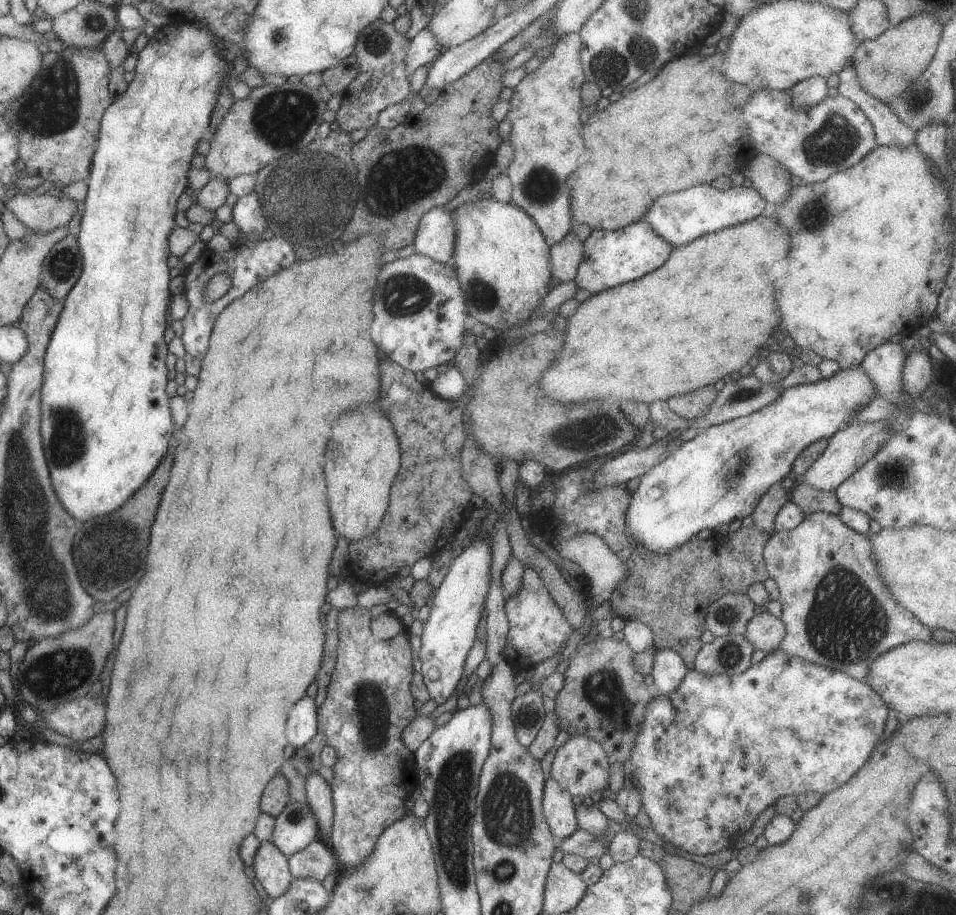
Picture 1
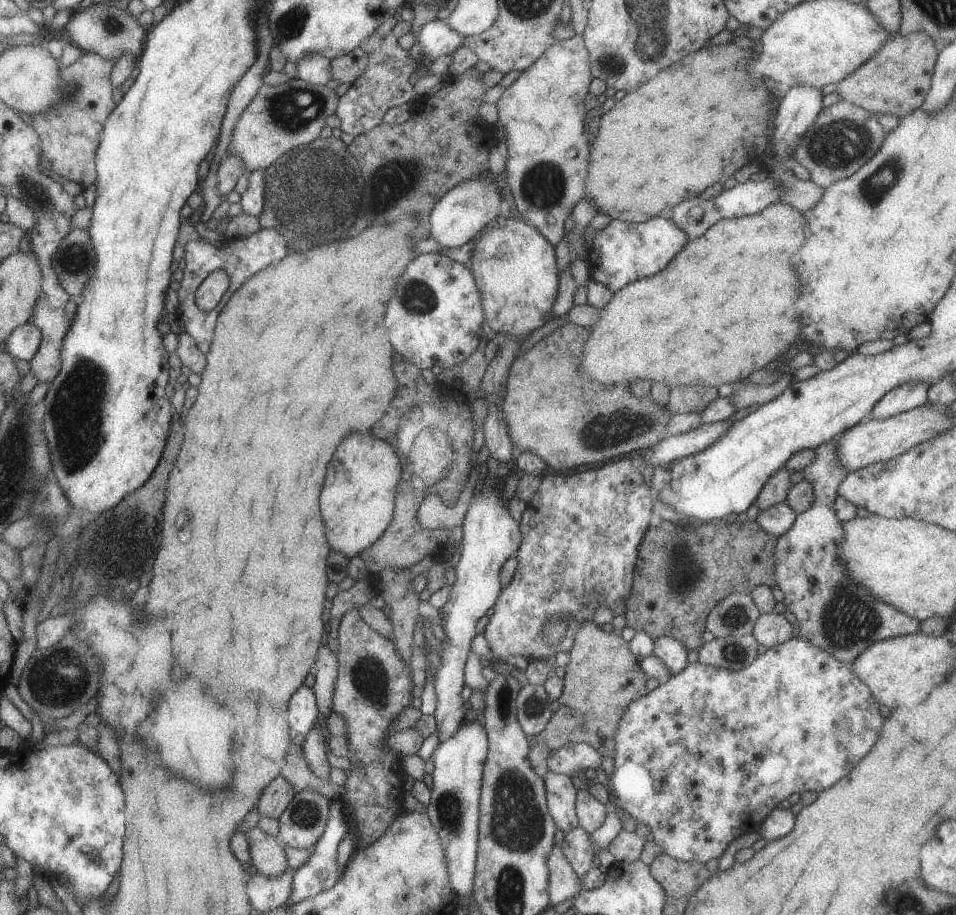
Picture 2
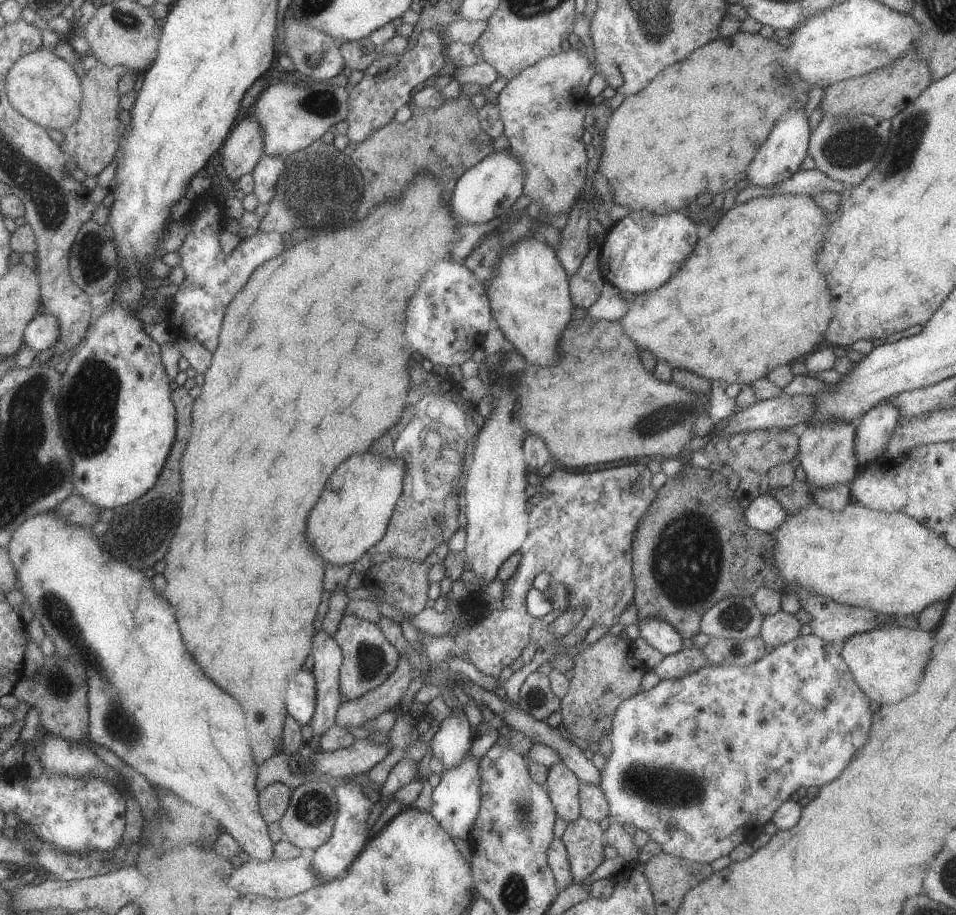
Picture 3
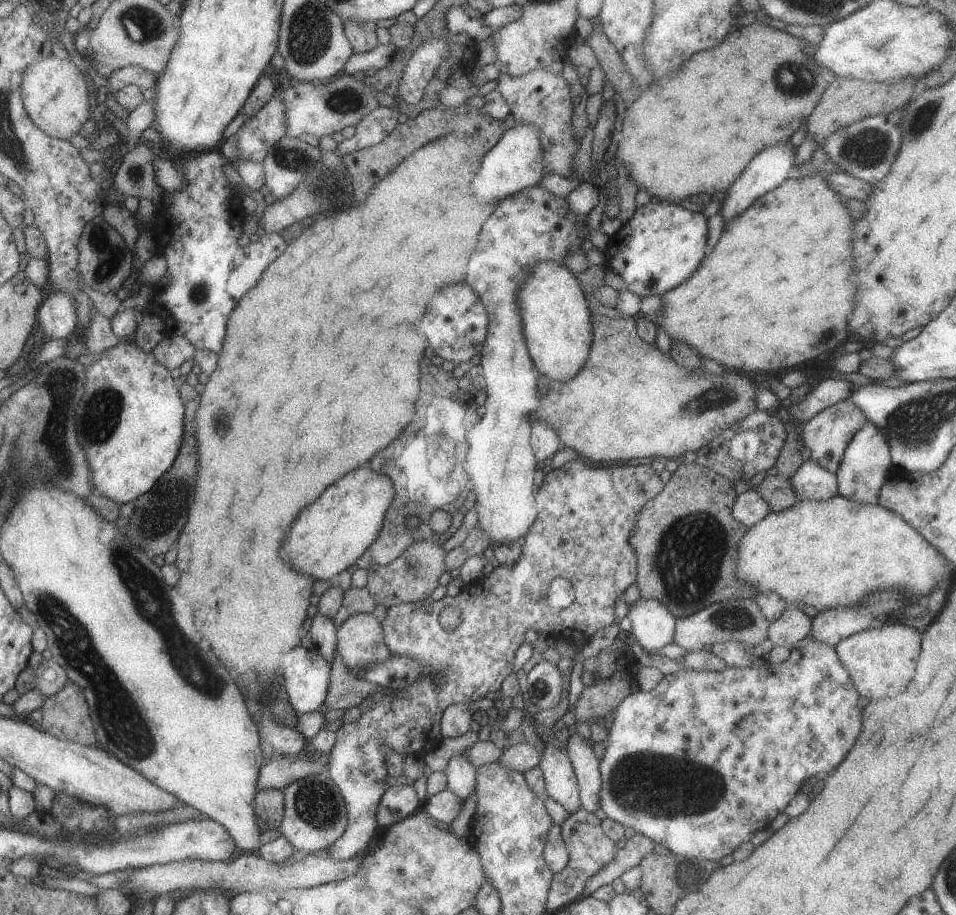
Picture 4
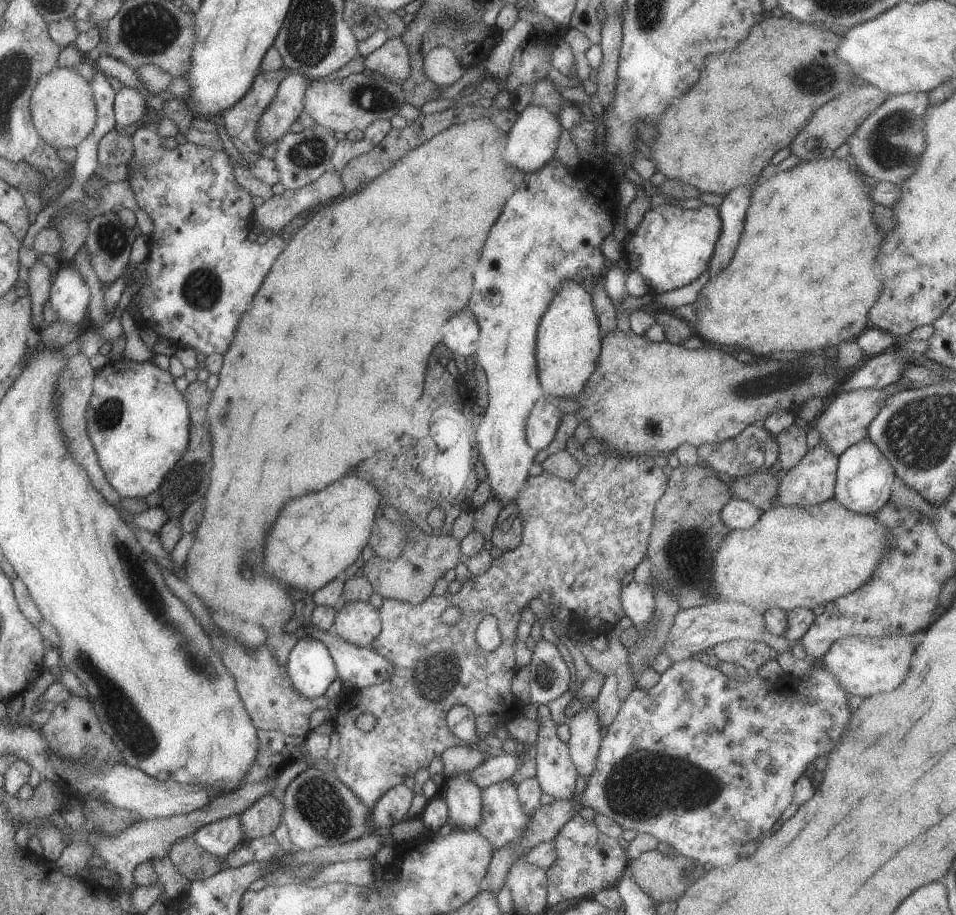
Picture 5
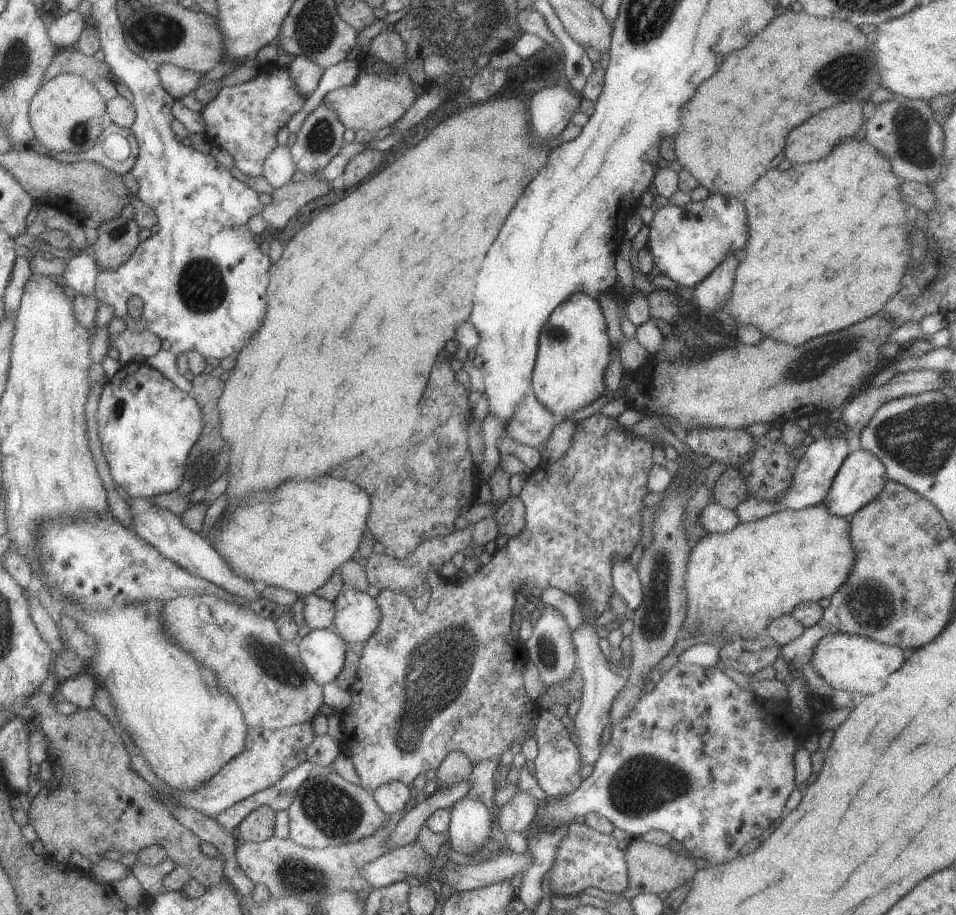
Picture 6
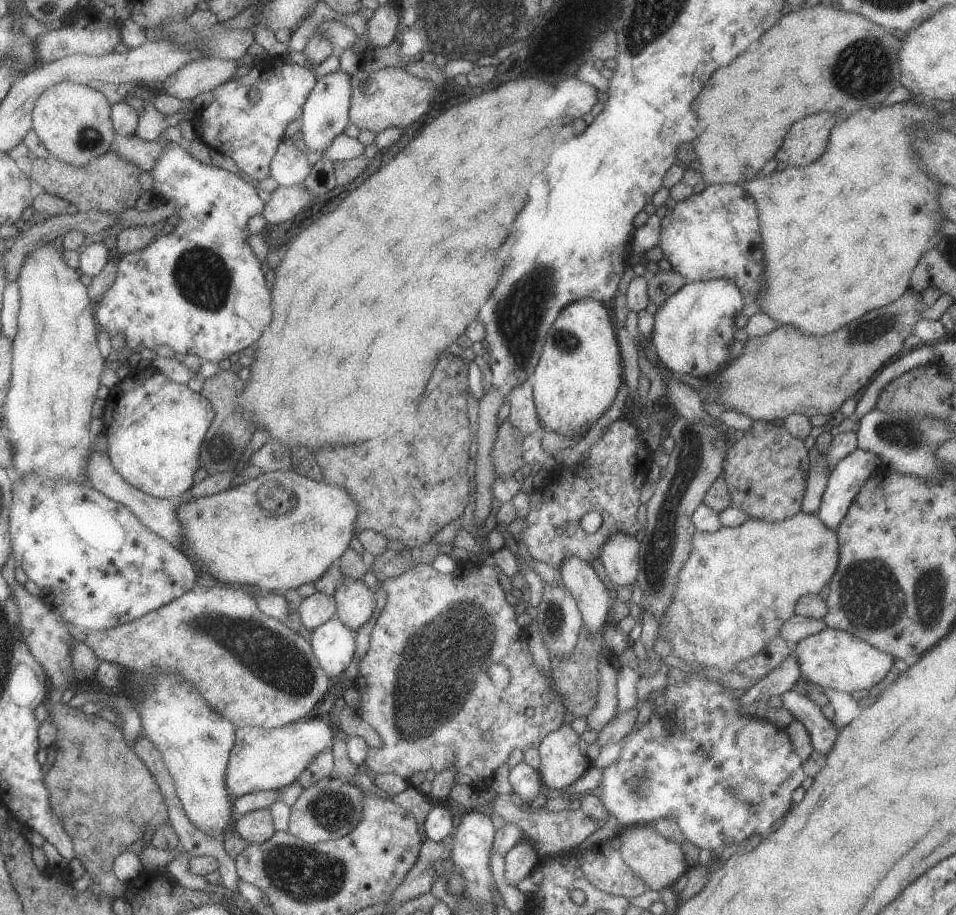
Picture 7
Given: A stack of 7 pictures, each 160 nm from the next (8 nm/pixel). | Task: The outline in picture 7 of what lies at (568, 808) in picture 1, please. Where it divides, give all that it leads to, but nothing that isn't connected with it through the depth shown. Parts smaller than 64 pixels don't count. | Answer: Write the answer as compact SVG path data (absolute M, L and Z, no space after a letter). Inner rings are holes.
M567 723L541 739L537 748L540 756L537 770L548 789L571 786L591 767L591 762L579 751L580 742L579 736Z

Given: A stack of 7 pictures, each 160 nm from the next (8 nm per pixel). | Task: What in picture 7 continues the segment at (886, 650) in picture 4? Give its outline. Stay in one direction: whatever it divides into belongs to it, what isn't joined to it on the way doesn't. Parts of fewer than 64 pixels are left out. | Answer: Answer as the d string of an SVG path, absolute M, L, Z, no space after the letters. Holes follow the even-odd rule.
M827 626L818 633L798 640L795 643L793 654L801 676L809 683L816 684L822 689L835 689L849 694L861 689L869 690L893 666L891 656L873 648L850 632Z

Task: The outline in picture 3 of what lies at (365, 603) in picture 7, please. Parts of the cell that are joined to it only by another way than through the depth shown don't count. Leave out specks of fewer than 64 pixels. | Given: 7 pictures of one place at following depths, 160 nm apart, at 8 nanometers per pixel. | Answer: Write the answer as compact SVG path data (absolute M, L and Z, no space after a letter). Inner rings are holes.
M344 614L333 637L342 652L338 689L343 700L356 699L367 691L377 688L395 670L401 657L375 623L355 615Z

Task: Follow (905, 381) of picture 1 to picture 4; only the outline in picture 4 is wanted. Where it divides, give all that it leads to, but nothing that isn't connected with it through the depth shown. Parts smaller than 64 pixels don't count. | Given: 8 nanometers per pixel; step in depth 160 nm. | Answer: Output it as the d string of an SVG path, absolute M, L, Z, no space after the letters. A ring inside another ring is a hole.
M868 422L859 429L843 451L838 469L836 483L838 494L847 500L866 505L878 504L878 491L890 478L892 462L890 450L881 431Z

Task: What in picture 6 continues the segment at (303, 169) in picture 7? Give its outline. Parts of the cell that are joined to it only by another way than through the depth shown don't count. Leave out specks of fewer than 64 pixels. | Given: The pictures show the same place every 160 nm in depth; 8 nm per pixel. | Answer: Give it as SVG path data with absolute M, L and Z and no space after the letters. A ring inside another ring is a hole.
M277 145L263 163L262 176L274 188L288 185L296 179L296 166L289 152L288 145Z

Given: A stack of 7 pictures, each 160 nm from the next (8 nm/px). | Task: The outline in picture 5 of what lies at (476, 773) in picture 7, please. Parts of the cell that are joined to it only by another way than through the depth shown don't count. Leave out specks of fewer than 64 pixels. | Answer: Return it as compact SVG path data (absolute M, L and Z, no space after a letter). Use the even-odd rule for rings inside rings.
M573 436L569 437L566 440L565 448L564 449L571 456L573 456L573 458L575 458L575 460L578 460L578 463L580 464L579 472L578 472L578 474L576 475L576 478L573 481L568 481L568 480L556 477L555 475L549 474L549 472L545 472L545 470L542 470L539 474L536 474L535 476L528 476L524 480L523 489L521 489L518 492L518 496L514 500L517 503L517 506L519 507L519 510L520 510L519 514L520 514L520 519L521 519L521 524L522 524L522 535L521 535L521 538L520 538L520 543L514 549L511 549L511 550L508 550L508 551L503 551L498 558L495 558L495 559L493 559L491 561L489 568L487 568L487 570L485 570L485 572L483 572L483 574L479 574L476 577L471 576L471 578L467 579L467 581L462 584L462 587L461 587L461 589L458 592L449 593L448 591L445 591L442 595L433 595L431 593L429 596L427 596L427 598L421 604L418 604L418 605L412 605L412 604L409 604L409 603L406 603L406 602L403 602L403 601L398 601L398 600L395 600L395 599L382 599L381 606L378 608L378 615L379 615L379 618L380 618L380 631L379 631L379 634L377 634L377 636L372 640L372 643L370 644L370 647L377 654L380 654L383 658L385 658L385 660L388 660L390 662L390 664L392 665L392 675L388 678L387 682L385 682L385 683L379 683L379 684L376 684L376 685L373 685L373 686L370 686L370 687L363 687L362 689L359 689L359 692L356 693L357 696L353 696L353 698L355 698L355 700L353 700L353 698L349 698L349 700L347 700L347 698L345 698L345 700L343 700L343 702L341 702L341 706L338 706L339 712L337 711L336 715L333 716L333 726L335 728L335 731L338 733L339 744L340 744L339 754L337 756L337 759L335 759L335 760L332 761L333 764L334 764L334 772L333 772L333 774L336 776L337 779L339 779L343 784L345 784L345 786L347 788L350 788L350 790L354 792L354 795L359 800L361 800L361 802L366 807L371 808L373 806L373 803L386 790L389 790L391 787L394 787L395 785L400 785L401 783L404 782L404 779L406 777L413 778L413 776L417 772L417 770L419 770L419 769L427 769L428 766L429 766L429 763L435 757L439 757L440 754L446 748L456 747L456 746L477 747L477 746L474 746L473 743L463 742L460 738L457 738L455 736L450 736L449 735L449 730L448 730L448 728L446 726L445 713L452 706L465 705L465 706L467 706L467 708L469 708L469 710L471 710L471 712L473 712L473 714L475 716L474 723L475 723L475 728L476 728L476 735L478 736L478 739L480 741L484 741L484 740L487 740L488 737L492 737L492 734L493 734L492 730L496 727L496 725L498 725L498 726L504 726L505 722L507 722L507 720L508 720L507 718L509 718L509 716L513 716L513 714L509 714L509 712L520 712L520 710L513 710L513 707L515 706L514 705L514 703L515 703L515 697L511 693L511 689L509 689L509 687L511 686L511 678L513 678L513 675L517 671L517 667L516 667L516 665L514 663L513 651L512 651L512 648L511 648L511 644L513 644L513 641L516 638L516 636L515 636L515 628L517 628L517 624L519 622L521 622L521 619L519 617L519 614L521 612L521 608L523 608L523 606L527 606L528 602L532 598L538 597L539 593L542 590L547 591L551 596L553 596L554 601L556 602L556 604L558 606L561 606L563 608L567 608L569 612L573 612L573 616L576 619L576 621L578 621L578 620L589 620L589 626L591 626L591 630L593 630L593 632L597 632L597 630L609 630L609 628L611 628L611 626L616 626L616 623L619 621L619 619L624 616L624 612L623 612L623 609L621 608L621 603L620 603L620 590L621 590L621 587L622 587L622 585L621 585L621 578L623 578L623 576L625 576L625 574L627 574L627 572L629 572L631 570L633 571L633 569L635 568L635 566L637 566L637 564L639 564L639 562L641 562L642 558L646 556L646 546L648 545L648 536L649 536L649 533L650 533L650 530L651 530L652 520L653 520L653 517L654 517L653 516L654 504L655 504L655 502L657 502L657 500L659 500L659 497L662 495L662 492L665 489L665 484L668 481L668 479L663 475L663 470L661 469L661 467L659 467L653 461L653 456L654 455L651 454L651 453L643 453L643 454L635 455L635 456L633 456L633 455L625 456L625 455L617 454L617 452L611 452L611 453L609 453L609 452L603 452L601 454L596 454L596 455L588 456L588 455L585 455L585 453L583 453L582 445L580 445L575 440L575 438ZM447 607L457 607L457 608L459 608L459 610L461 610L461 616L459 617L459 620L457 622L455 622L455 624L445 624L440 619L440 616L441 616L441 613L443 612L443 609L447 608ZM487 615L491 615L491 616L494 616L496 618L497 628L498 628L500 637L502 638L502 643L497 648L495 648L495 650L492 650L492 651L484 651L483 649L481 649L480 646L475 642L475 637L474 637L474 632L475 632L477 624L479 624L479 622L481 622L483 620L483 617L487 616ZM363 712L369 712L369 714L372 714L374 716L374 718L375 718L375 724L374 724L373 728L371 728L371 730L366 731L366 732L361 731L360 729L357 729L357 726L355 726L355 723L354 723L355 722L355 718L357 718L357 716L359 716L359 714L363 714Z

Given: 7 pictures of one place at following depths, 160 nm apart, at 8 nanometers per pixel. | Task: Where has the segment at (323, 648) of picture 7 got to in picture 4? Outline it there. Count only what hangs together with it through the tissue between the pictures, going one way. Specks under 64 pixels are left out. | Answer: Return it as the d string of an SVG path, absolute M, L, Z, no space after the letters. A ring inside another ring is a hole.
M300 644L283 654L281 666L285 692L295 714L308 713L324 703L329 684L329 663L319 654L315 646L303 648Z

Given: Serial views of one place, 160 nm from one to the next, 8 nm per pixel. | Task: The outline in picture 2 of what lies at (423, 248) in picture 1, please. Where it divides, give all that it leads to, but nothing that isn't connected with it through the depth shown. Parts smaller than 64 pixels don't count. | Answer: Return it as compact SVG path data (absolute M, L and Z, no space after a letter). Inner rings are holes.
M489 175L490 178L477 176L457 183L433 205L428 218L429 237L441 244L443 248L461 246L476 238L480 230L499 216L500 188L497 184L497 176Z

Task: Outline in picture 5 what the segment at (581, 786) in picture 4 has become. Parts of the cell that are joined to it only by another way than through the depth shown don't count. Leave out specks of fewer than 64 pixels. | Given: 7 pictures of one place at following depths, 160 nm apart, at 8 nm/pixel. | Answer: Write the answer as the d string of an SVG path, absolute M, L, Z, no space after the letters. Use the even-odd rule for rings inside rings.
M595 699L566 719L570 737L568 753L579 775L588 777L595 768L601 742L601 727L595 713Z

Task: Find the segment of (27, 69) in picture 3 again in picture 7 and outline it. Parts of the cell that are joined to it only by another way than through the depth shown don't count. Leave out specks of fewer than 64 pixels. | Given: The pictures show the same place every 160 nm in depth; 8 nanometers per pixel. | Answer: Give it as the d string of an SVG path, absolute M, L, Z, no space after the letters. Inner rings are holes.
M63 81L45 89L33 102L31 130L37 134L36 141L43 144L50 158L82 167L111 150L114 128L110 106L101 92L81 83Z

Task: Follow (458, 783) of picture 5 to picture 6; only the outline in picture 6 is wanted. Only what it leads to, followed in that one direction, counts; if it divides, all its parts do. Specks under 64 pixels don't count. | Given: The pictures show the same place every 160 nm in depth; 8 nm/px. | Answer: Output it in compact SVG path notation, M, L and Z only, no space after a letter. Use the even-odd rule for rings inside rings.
M461 798L449 809L447 827L450 848L461 854L475 855L490 838L491 818L481 801Z

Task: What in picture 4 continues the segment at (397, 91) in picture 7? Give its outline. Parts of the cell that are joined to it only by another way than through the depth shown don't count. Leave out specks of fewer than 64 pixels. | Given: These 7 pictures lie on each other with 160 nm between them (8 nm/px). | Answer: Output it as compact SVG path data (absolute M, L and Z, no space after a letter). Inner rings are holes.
M338 74L326 82L293 81L289 88L279 89L285 105L286 131L288 137L301 134L313 136L331 135L345 126L355 126L367 113L379 106L375 90L365 85L359 75Z

